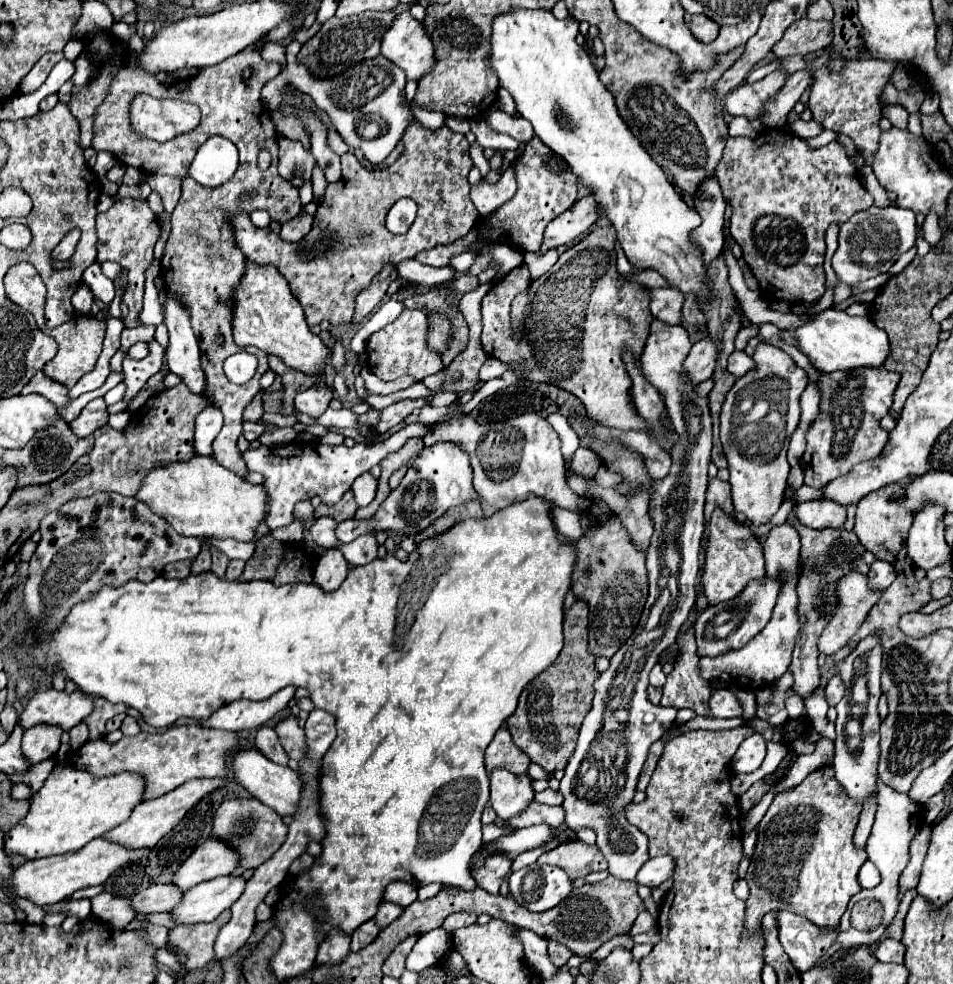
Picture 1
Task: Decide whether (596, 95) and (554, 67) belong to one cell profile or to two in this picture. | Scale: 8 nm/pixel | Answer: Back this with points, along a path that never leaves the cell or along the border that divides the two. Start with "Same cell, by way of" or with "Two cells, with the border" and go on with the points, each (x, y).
Same cell, by way of (573, 91)

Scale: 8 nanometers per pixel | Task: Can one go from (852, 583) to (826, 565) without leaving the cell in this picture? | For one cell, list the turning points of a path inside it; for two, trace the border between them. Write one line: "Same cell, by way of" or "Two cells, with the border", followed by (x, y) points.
Two cells, with the border (820, 653), (817, 642), (823, 630), (831, 621), (832, 615), (838, 610), (837, 584), (839, 584), (841, 578), (854, 571)

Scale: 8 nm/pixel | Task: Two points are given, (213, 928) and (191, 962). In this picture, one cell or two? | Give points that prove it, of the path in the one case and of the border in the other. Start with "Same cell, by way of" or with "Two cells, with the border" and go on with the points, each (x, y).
Same cell, by way of (200, 944)

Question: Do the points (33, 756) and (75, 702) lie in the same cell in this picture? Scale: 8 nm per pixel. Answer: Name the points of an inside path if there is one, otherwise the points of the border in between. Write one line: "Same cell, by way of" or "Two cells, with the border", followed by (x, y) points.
Two cells, with the border (24, 731), (27, 730), (27, 728), (31, 728), (31, 726), (36, 726), (37, 724), (44, 723), (62, 726), (64, 731)

